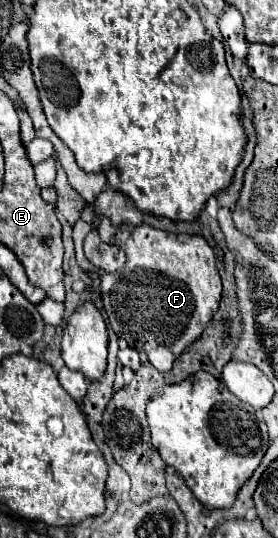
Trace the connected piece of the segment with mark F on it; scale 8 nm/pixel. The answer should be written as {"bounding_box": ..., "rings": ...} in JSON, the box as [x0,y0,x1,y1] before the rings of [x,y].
{"bounding_box":[74,217,222,373],"rings":[[[102,217],[96,231],[104,243],[116,243],[126,253],[126,263],[118,273],[106,273],[84,257],[82,243],[92,231],[92,223],[78,221],[74,225],[76,259],[84,271],[96,271],[102,279],[100,295],[108,321],[118,337],[130,347],[138,349],[148,361],[162,373],[168,373],[176,357],[200,339],[206,323],[218,309],[222,283],[214,263],[214,251],[200,235],[166,233],[146,223],[134,225],[112,225],[108,217]]]}

